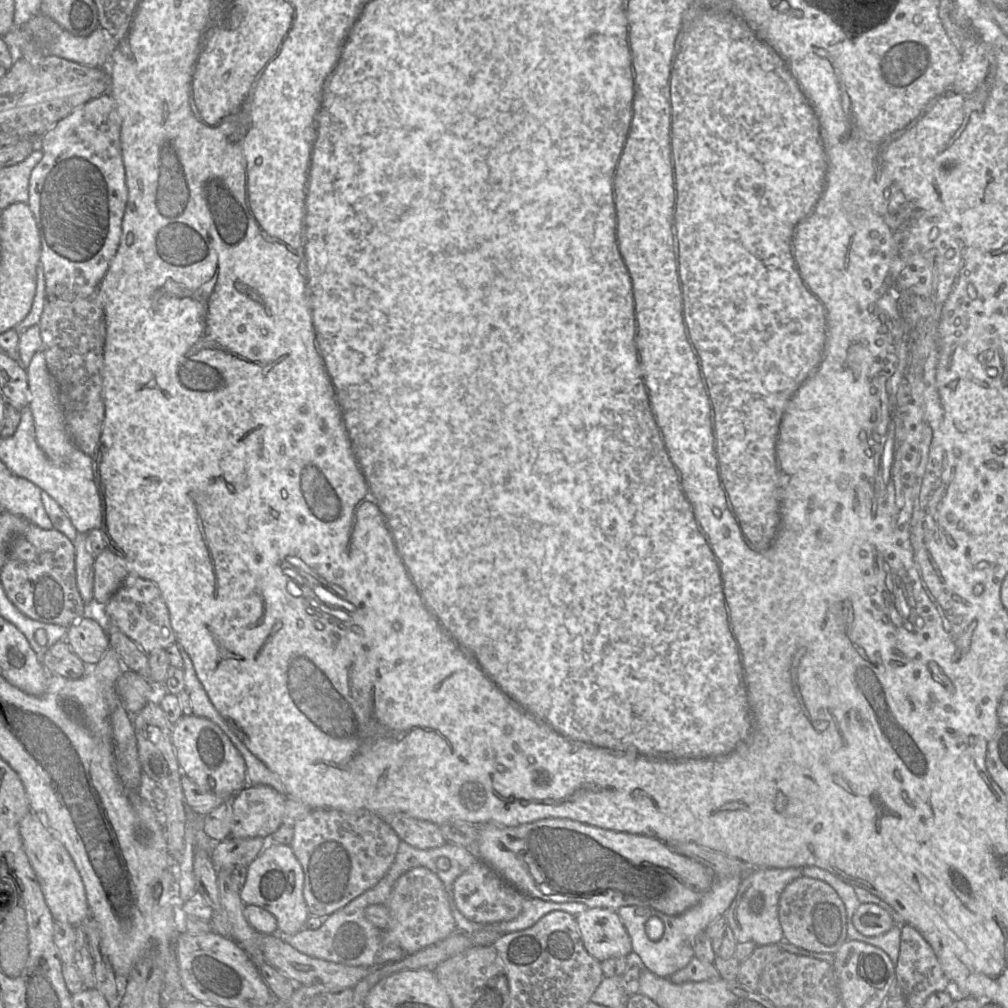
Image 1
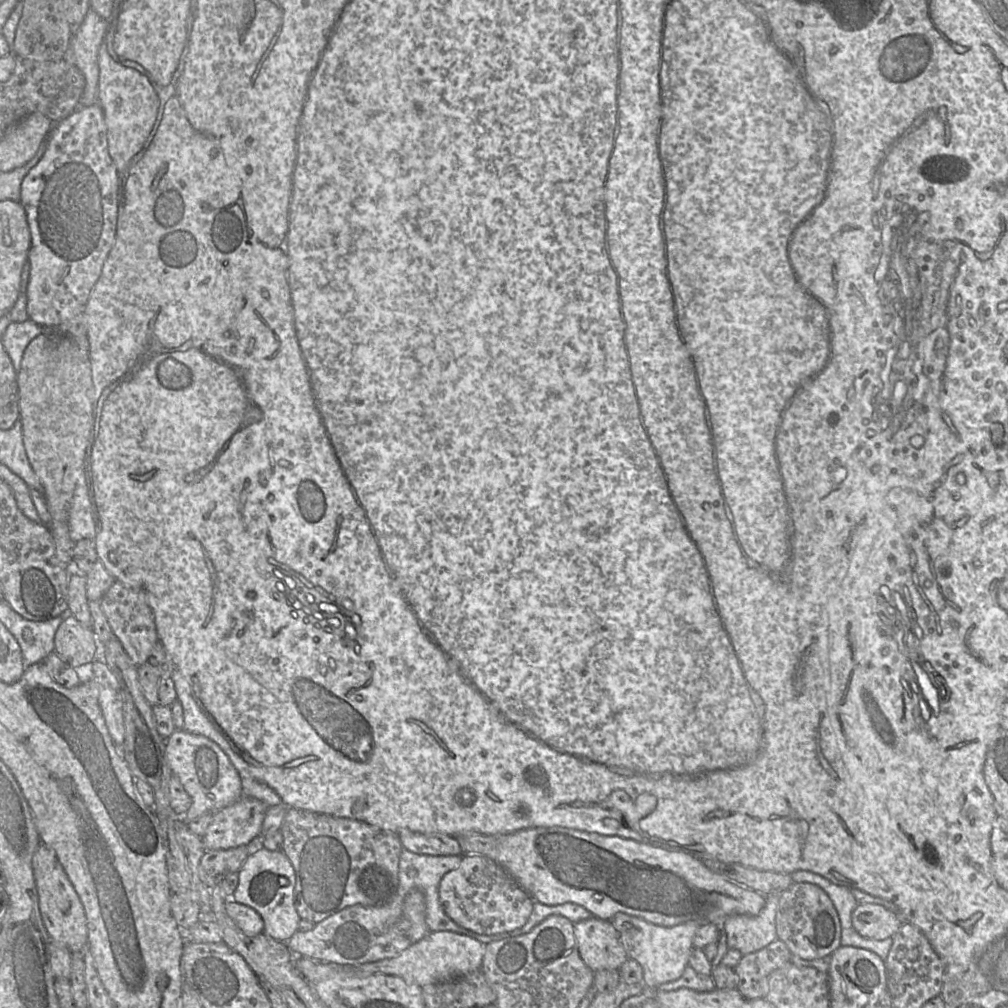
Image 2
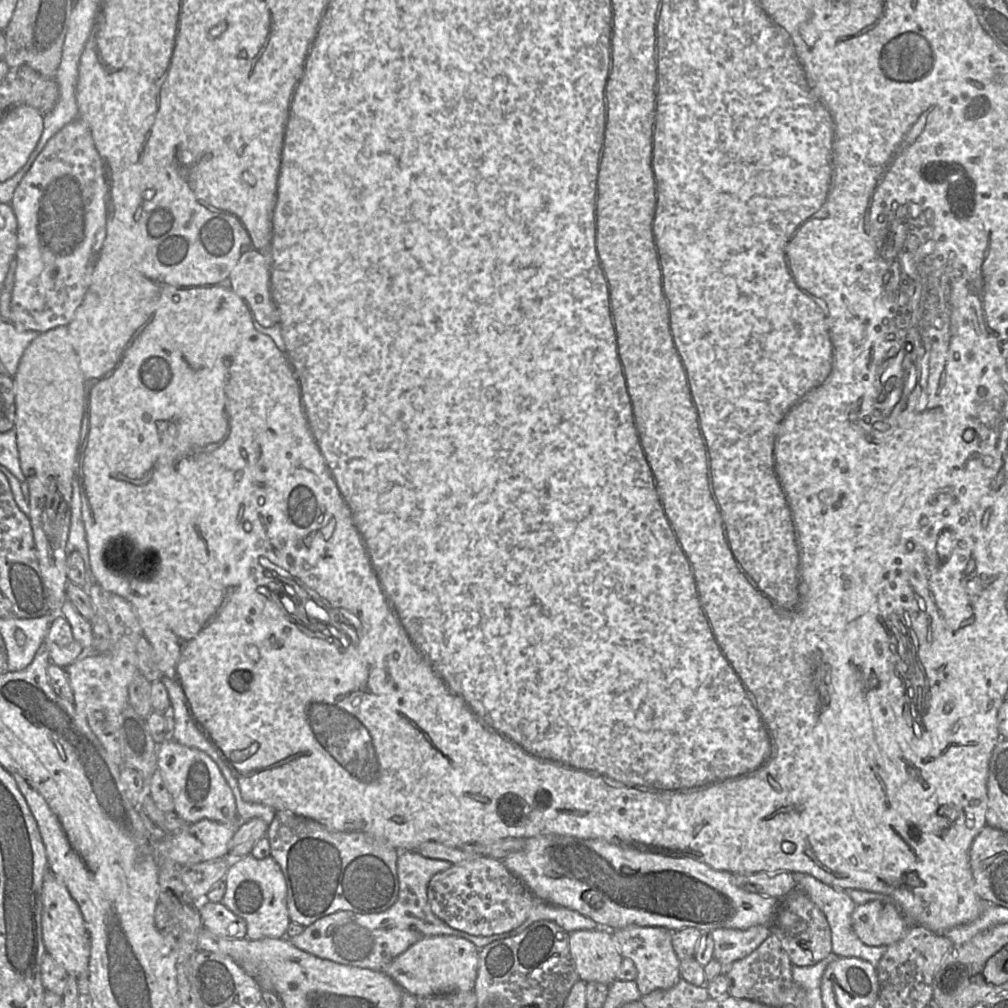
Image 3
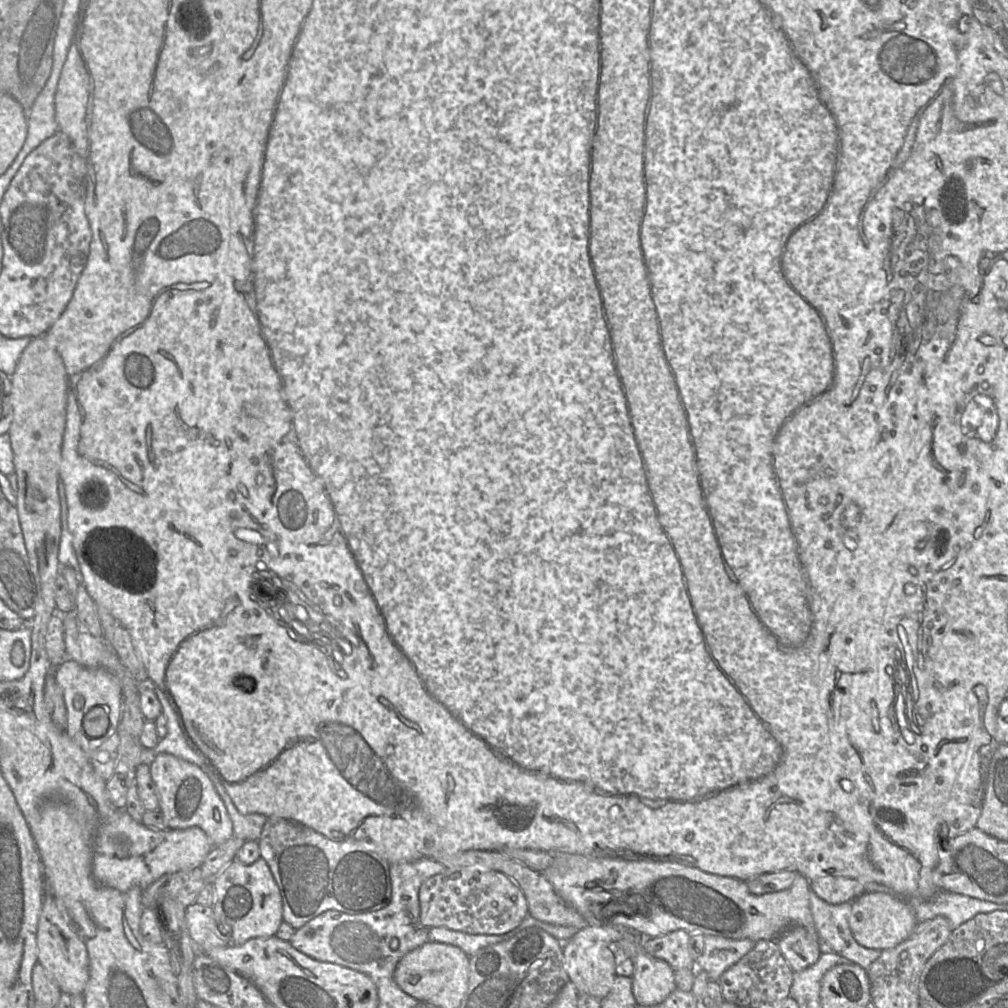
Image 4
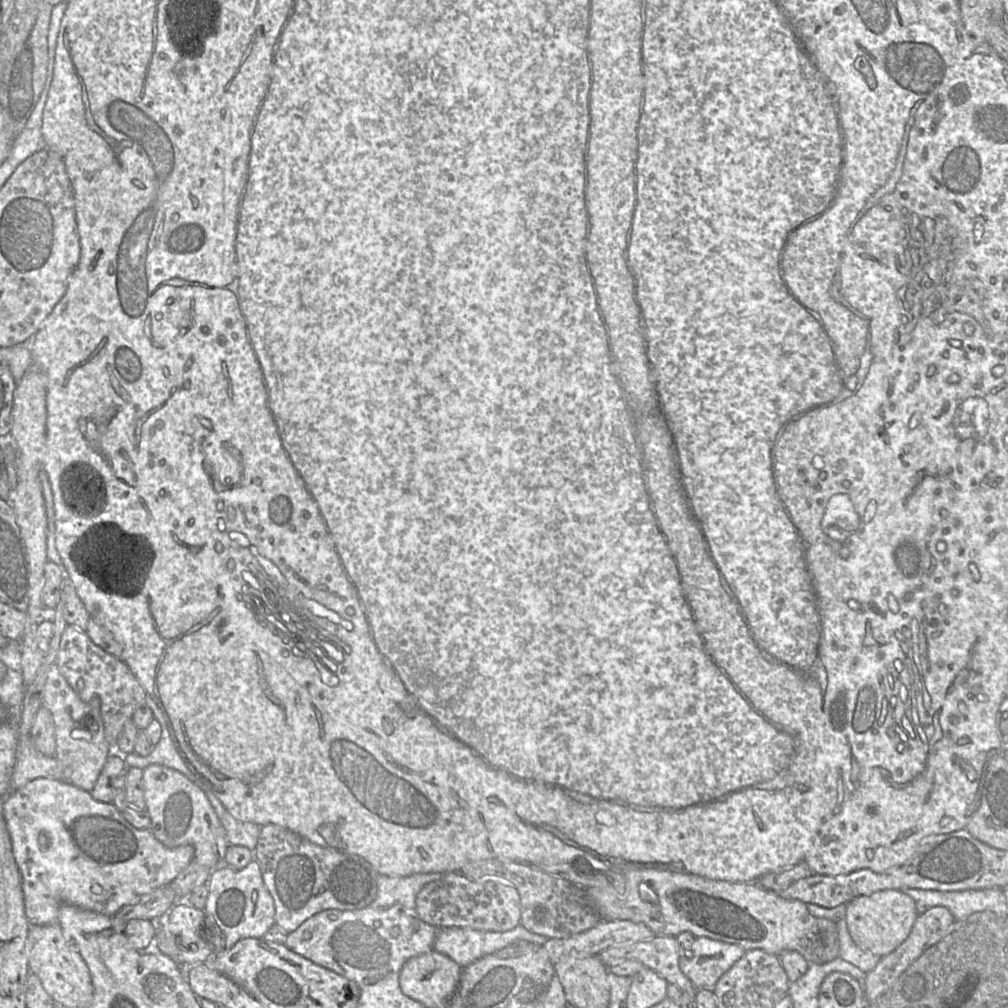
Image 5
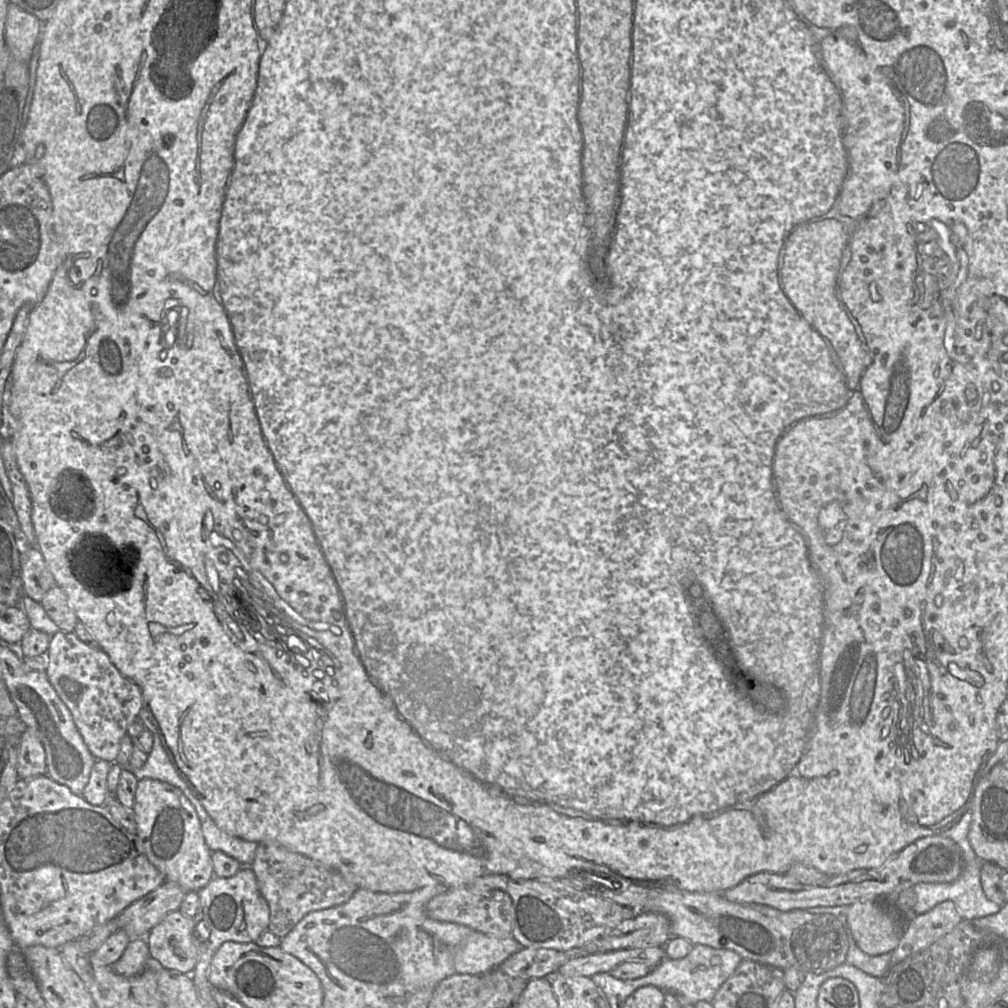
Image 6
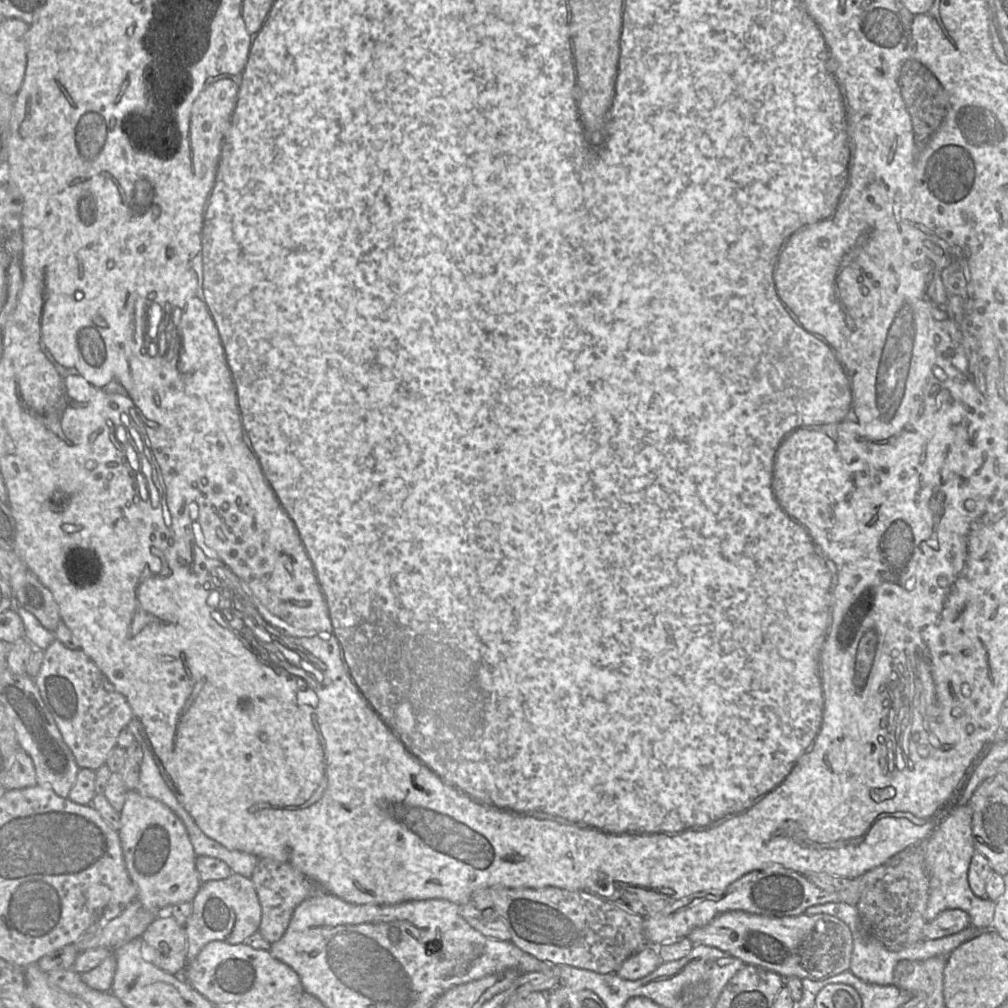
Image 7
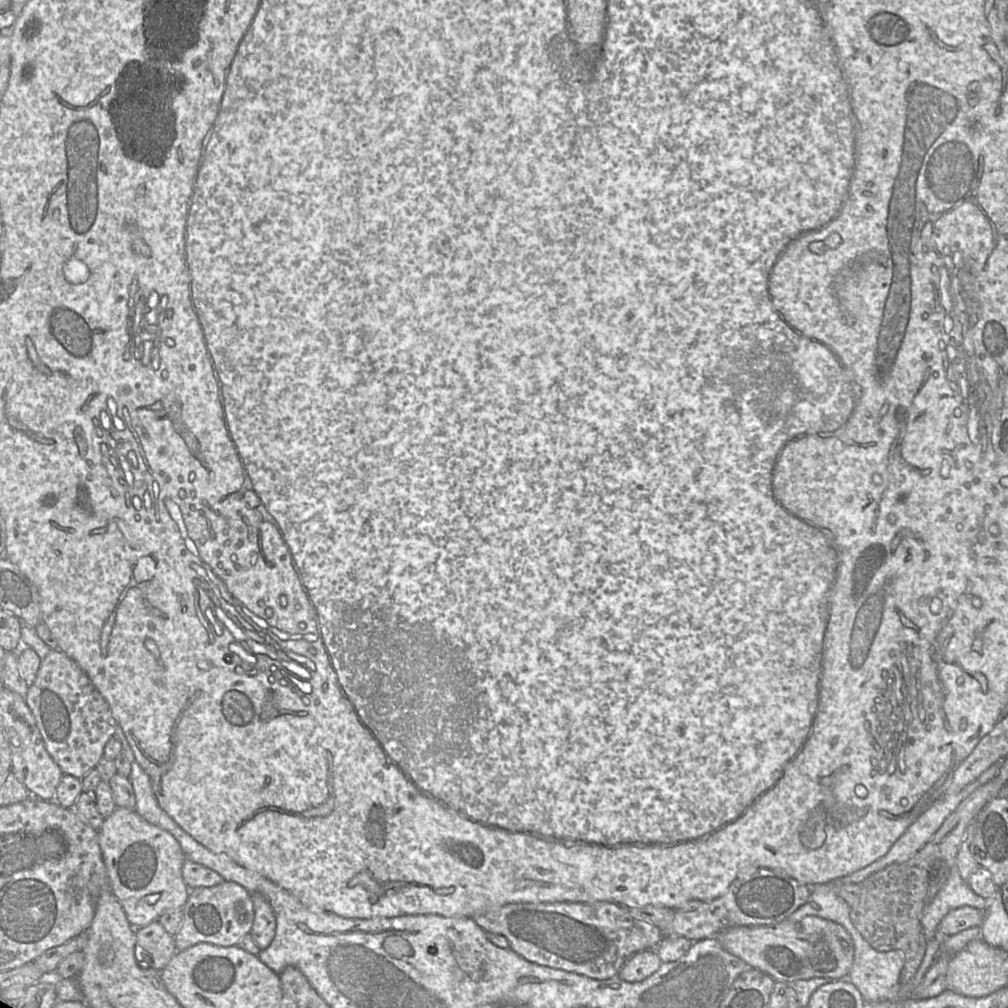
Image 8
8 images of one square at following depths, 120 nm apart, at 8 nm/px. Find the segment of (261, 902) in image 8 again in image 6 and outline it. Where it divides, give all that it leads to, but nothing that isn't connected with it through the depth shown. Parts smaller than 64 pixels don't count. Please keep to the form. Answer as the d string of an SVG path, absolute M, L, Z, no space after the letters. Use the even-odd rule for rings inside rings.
M274 841L258 843L251 868L256 876L259 892L269 905L267 930L280 939L307 913L341 905L358 890L358 887L340 872Z

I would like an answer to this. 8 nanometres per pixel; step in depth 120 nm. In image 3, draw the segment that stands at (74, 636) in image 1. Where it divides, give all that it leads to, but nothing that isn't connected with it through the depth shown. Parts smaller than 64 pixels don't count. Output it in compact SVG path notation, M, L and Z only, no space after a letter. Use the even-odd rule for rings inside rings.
M57 617L52 622L45 640L50 662L62 668L74 663L84 651L73 637L71 626L65 617Z

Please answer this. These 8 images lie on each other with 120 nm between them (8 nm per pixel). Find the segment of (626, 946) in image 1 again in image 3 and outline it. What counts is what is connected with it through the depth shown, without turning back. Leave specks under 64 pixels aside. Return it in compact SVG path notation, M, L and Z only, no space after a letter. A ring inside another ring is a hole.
M607 928L570 933L570 954L580 980L611 985L621 967L623 956Z

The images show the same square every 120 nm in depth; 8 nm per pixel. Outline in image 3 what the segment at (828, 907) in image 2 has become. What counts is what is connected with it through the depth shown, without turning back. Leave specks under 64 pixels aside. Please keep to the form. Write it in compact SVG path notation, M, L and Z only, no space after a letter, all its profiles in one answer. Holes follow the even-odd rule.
M795 889L780 899L770 923L770 934L775 935L794 966L813 966L832 953L831 930L824 913L809 896Z

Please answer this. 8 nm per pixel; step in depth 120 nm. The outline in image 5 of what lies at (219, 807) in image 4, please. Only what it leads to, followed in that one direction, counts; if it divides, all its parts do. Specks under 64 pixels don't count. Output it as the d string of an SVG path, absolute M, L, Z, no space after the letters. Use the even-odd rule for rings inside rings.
M151 764L143 770L145 810L151 819L150 830L163 845L194 847L193 861L211 870L224 862L229 843L226 833L205 791L182 773Z

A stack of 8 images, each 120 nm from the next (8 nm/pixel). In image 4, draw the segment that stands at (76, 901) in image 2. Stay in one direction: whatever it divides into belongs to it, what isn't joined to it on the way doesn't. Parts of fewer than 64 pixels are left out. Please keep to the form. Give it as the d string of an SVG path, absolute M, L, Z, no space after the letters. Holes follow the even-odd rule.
M46 893L39 915L37 928L38 963L56 982L62 993L81 995L89 979L89 958L85 943L69 927L63 910L54 897Z

